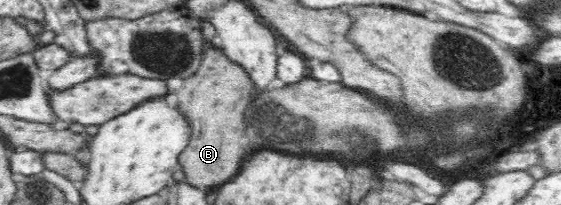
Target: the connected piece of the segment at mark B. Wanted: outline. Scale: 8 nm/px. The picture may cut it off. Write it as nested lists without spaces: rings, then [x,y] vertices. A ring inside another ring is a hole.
[[[219,47],[218,49],[204,49],[198,70],[191,77],[183,79],[182,87],[177,89],[174,95],[179,102],[179,112],[183,113],[183,118],[191,127],[191,137],[187,147],[179,154],[180,167],[185,174],[184,181],[187,184],[201,189],[201,187],[219,185],[219,181],[223,181],[224,184],[230,180],[229,177],[233,177],[237,169],[235,165],[239,165],[239,157],[247,153],[239,139],[245,135],[245,129],[247,129],[247,125],[243,125],[243,112],[247,109],[252,88],[253,82],[243,70],[243,66],[229,60]]]

